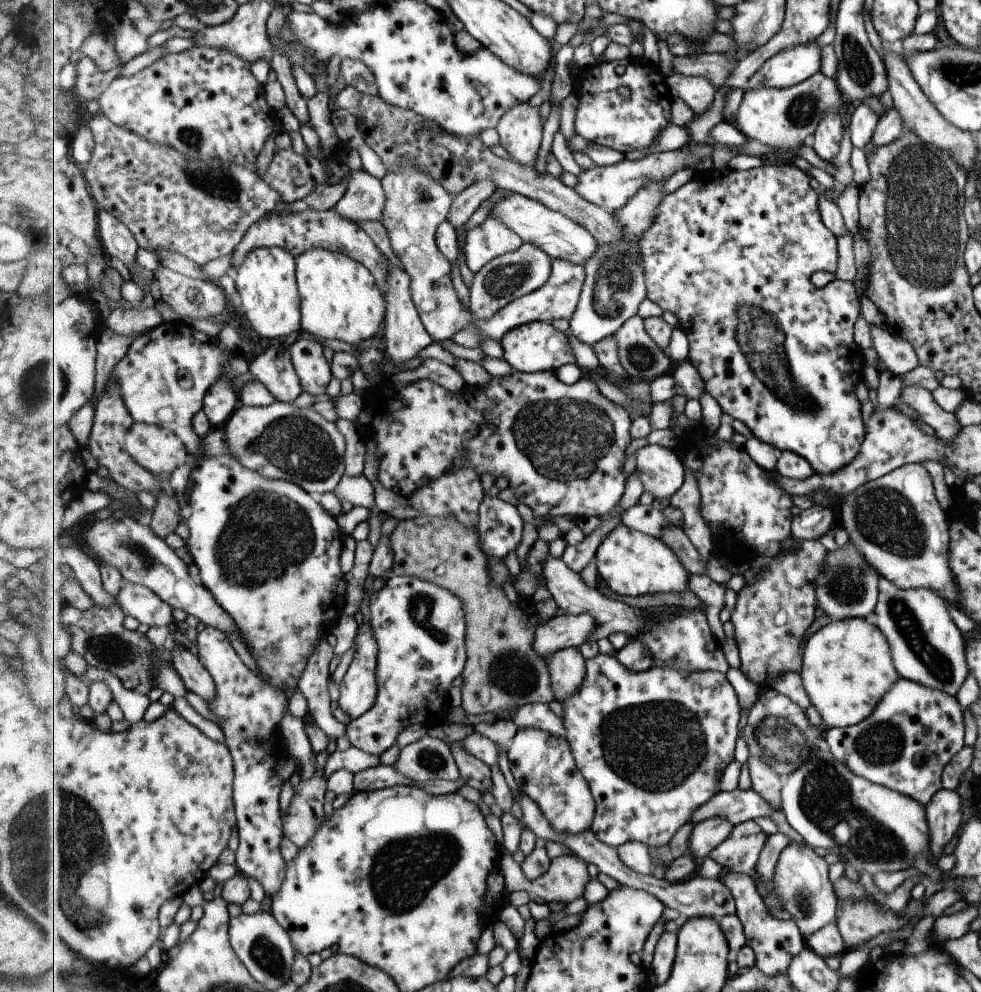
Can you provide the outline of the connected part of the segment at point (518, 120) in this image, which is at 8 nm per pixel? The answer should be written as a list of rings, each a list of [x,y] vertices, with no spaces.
[[[519,104],[519,106],[515,106],[510,113],[507,113],[499,121],[497,129],[500,134],[500,144],[507,150],[512,159],[515,159],[519,164],[532,167],[537,164],[539,153],[542,152],[545,129],[545,121],[539,115],[538,107],[533,107],[531,104]]]

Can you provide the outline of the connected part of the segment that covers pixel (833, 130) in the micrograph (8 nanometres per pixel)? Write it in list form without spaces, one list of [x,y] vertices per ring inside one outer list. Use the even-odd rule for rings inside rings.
[[[825,112],[812,134],[809,145],[821,160],[831,162],[835,154],[839,152],[843,126],[842,117],[833,112]]]

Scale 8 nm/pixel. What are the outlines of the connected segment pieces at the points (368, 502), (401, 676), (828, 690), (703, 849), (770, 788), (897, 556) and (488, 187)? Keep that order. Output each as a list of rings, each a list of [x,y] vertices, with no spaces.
[[[363,474],[360,476],[346,476],[343,478],[343,482],[339,482],[335,492],[341,502],[349,501],[355,507],[369,508],[375,514],[379,514],[375,505],[373,486]]]
[[[393,575],[378,592],[370,596],[371,623],[378,638],[378,701],[367,714],[347,724],[349,742],[367,754],[381,756],[391,746],[395,746],[397,738],[405,728],[411,726],[410,716],[413,712],[434,712],[432,722],[441,722],[441,714],[447,708],[447,698],[453,680],[462,676],[467,668],[469,654],[466,646],[467,617],[466,602],[461,602],[457,594],[443,590],[432,582],[410,576]]]
[[[859,617],[833,620],[810,636],[801,676],[803,686],[811,698],[811,706],[817,710],[822,723],[828,729],[851,726],[869,717],[879,704],[879,700],[883,698],[883,694],[899,680],[891,662],[889,644],[885,636],[876,625],[869,624],[864,618]]]
[[[711,818],[711,820],[696,824],[689,840],[688,853],[701,864],[702,860],[713,852],[713,849],[731,836],[733,828],[735,826],[725,818]]]
[[[749,756],[747,765],[753,790],[760,792],[775,810],[781,811],[783,808],[782,790],[785,785],[782,776],[779,776],[770,764],[763,762],[757,756]]]
[[[909,463],[894,468],[891,472],[866,482],[841,497],[835,511],[836,525],[845,530],[848,542],[857,548],[866,559],[867,564],[883,579],[888,580],[899,590],[913,590],[924,588],[935,590],[956,609],[959,609],[959,590],[955,586],[955,578],[947,566],[947,548],[949,535],[947,534],[947,520],[943,509],[935,499],[931,476],[918,463]]]
[[[481,180],[481,182],[475,182],[473,186],[470,186],[465,192],[454,196],[454,203],[451,207],[450,217],[448,221],[455,226],[455,228],[467,229],[466,224],[469,219],[485,201],[493,196],[493,193],[497,190],[494,182],[490,180]]]

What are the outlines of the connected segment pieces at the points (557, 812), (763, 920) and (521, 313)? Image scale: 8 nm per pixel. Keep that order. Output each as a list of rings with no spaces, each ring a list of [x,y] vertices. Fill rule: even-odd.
[[[519,728],[511,740],[507,757],[510,762],[512,776],[518,788],[539,804],[543,814],[545,814],[549,822],[551,822],[551,826],[557,832],[581,834],[591,828],[598,808],[594,794],[590,789],[590,783],[583,776],[582,770],[579,770],[578,762],[568,739],[550,735],[546,730],[541,730],[540,728]]]
[[[728,872],[720,877],[721,882],[731,890],[735,897],[738,916],[742,920],[744,931],[747,936],[747,945],[755,950],[757,966],[769,976],[777,974],[789,974],[789,966],[805,950],[805,936],[799,930],[797,922],[793,919],[777,920],[773,914],[769,914],[768,906],[756,887],[756,882],[747,874]]]
[[[551,258],[551,276],[542,289],[536,290],[534,293],[518,298],[515,302],[511,302],[509,306],[505,306],[501,312],[495,314],[491,320],[475,319],[475,326],[467,326],[467,330],[457,332],[451,341],[464,348],[479,348],[483,344],[483,340],[497,340],[501,342],[505,338],[505,334],[509,334],[511,330],[519,328],[519,326],[535,322],[549,322],[557,318],[565,318],[569,323],[571,318],[575,316],[580,301],[582,288],[586,280],[586,272],[583,264],[575,264],[571,260],[563,260],[563,258]]]

